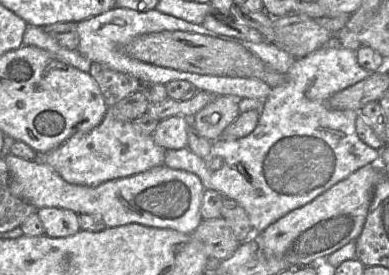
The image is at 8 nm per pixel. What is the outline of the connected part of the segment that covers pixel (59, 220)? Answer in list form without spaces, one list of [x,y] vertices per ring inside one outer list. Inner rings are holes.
[[[44,207],[36,211],[49,237],[68,237],[80,231],[78,214],[69,209]]]

